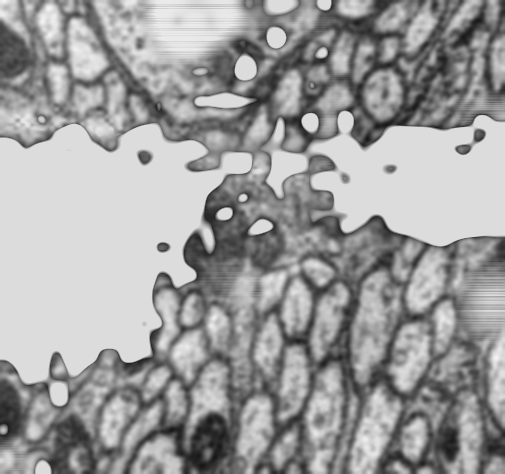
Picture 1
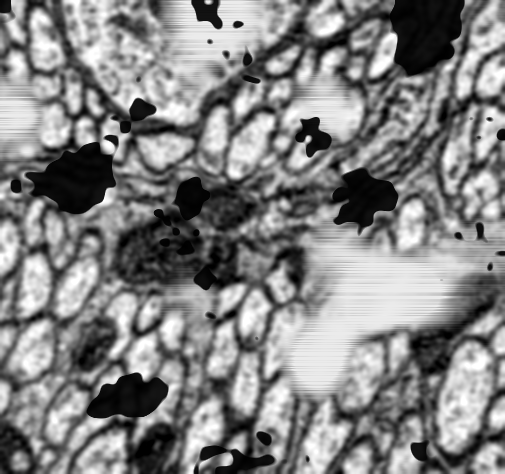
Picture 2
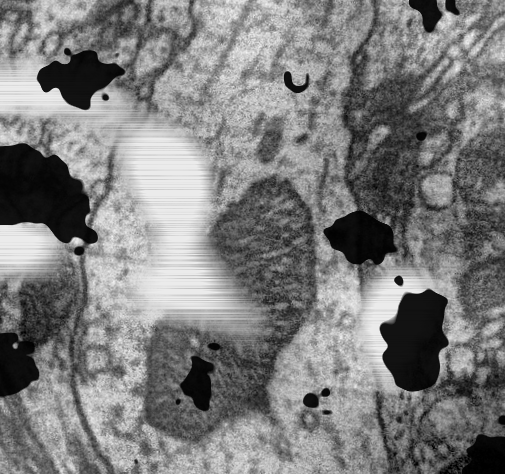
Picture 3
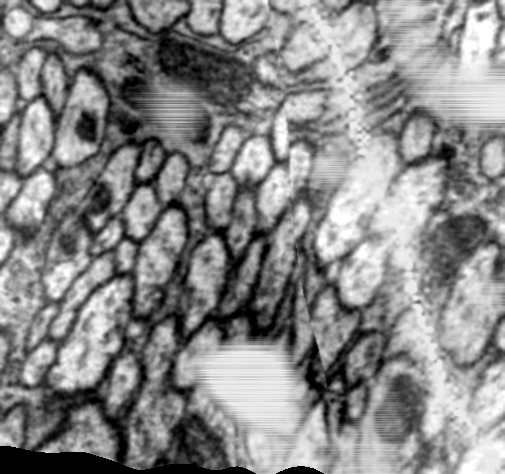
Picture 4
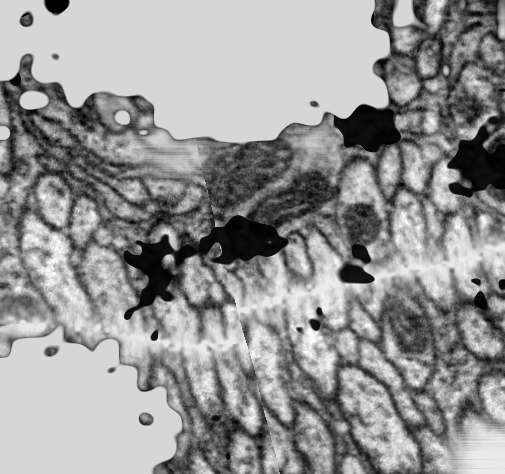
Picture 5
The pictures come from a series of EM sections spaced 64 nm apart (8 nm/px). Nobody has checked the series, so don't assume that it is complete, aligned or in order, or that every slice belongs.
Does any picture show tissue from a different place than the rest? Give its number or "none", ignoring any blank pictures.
3

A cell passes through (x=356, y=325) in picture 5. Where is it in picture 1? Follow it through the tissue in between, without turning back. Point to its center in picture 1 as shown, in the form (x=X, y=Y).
(x=154, y=385)

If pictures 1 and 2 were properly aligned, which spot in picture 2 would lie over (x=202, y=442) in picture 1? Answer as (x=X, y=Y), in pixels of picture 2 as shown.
(x=144, y=455)

